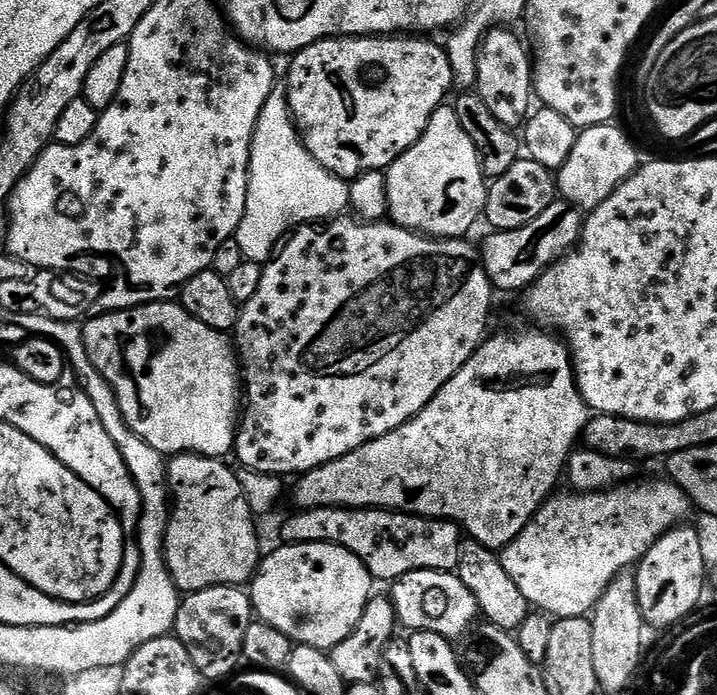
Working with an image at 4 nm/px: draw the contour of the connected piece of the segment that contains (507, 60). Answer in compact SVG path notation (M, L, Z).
M501 26L484 36L480 43L475 91L502 126L516 130L527 121L534 108L534 60L529 45L527 48L512 31L511 27Z

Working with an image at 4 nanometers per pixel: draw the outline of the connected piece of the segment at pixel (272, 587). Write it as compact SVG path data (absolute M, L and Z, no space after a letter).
M284 544L280 546L277 552L272 552L269 556L267 553L267 555L261 559L259 569L250 584L250 595L255 615L259 617L263 623L274 626L274 630L282 630L282 634L286 634L286 638L290 638L293 645L299 646L305 644L311 648L331 650L338 647L346 638L350 638L350 634L356 629L358 622L362 622L362 616L374 595L372 584L374 585L374 577L368 572L368 567L366 567L354 553L350 550L346 550L342 546L338 546L337 544Z

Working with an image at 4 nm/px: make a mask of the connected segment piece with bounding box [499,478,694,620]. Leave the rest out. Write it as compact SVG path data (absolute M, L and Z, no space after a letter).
M668 478L662 480L648 480L645 484L636 484L637 482L623 483L617 487L612 487L607 491L582 492L577 490L569 491L569 496L560 496L561 494L553 494L545 500L544 505L536 512L535 518L526 526L526 530L522 530L522 534L518 534L518 538L514 538L514 542L510 542L499 553L502 566L506 570L506 574L510 574L510 578L514 578L514 582L518 585L518 590L522 590L522 594L526 594L529 605L533 609L541 610L543 613L549 614L551 617L565 620L566 618L574 618L575 616L587 617L589 613L595 609L598 601L602 598L608 587L616 581L617 576L627 573L631 566L639 565L644 559L644 555L655 546L658 541L671 531L672 528L679 528L685 523L684 520L688 516L688 511L693 511L694 505L689 499L687 493L679 488L676 483Z

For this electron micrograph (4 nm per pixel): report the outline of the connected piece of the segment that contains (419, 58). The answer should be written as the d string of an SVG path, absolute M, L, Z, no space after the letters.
M397 34L394 36L331 36L329 40L319 40L310 46L303 48L301 52L291 57L292 65L288 68L288 108L299 133L304 141L306 150L326 170L330 170L335 176L343 180L353 182L367 172L384 172L406 150L422 138L426 126L430 126L430 118L434 110L438 110L441 104L449 99L448 91L453 91L454 77L452 74L452 57L447 51L444 52L435 44L435 39L421 38L416 34Z

